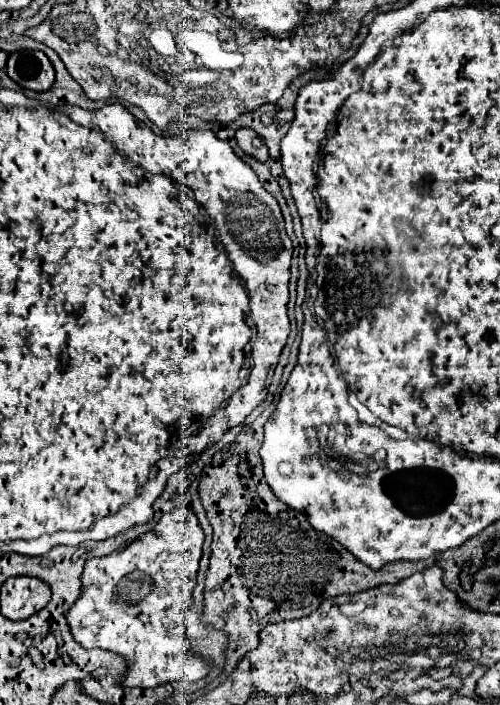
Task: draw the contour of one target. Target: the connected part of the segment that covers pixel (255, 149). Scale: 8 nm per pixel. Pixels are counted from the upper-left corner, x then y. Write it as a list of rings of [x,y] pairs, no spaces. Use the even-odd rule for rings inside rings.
[[[239,129],[237,131],[237,143],[239,147],[253,159],[265,163],[267,161],[267,147],[263,143],[263,139],[253,131],[253,129]]]

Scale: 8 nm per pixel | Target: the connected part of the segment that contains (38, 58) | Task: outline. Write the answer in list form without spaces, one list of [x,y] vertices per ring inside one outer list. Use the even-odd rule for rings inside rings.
[[[41,51],[13,53],[5,71],[15,83],[31,91],[49,91],[55,81],[55,69],[47,55]]]

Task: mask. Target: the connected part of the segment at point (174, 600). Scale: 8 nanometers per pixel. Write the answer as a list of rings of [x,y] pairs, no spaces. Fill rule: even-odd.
[[[177,507],[165,513],[159,523],[131,541],[129,545],[119,548],[105,557],[93,557],[85,563],[81,575],[81,597],[65,615],[73,633],[73,639],[85,649],[105,649],[117,653],[125,659],[127,671],[121,675],[119,685],[127,687],[157,687],[167,681],[199,681],[209,675],[213,669],[213,659],[203,657],[197,651],[189,651],[185,643],[185,625],[181,623],[183,615],[193,603],[195,577],[201,559],[203,531],[197,523],[197,515],[191,507]]]

